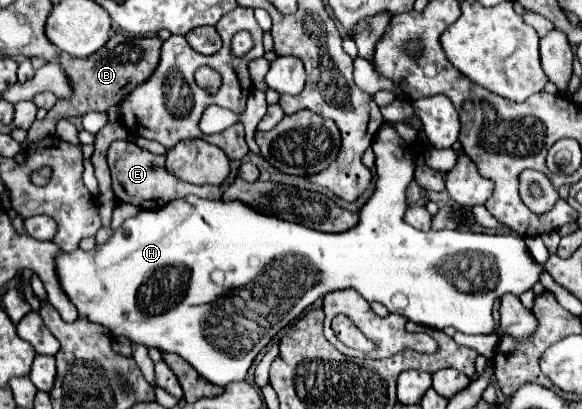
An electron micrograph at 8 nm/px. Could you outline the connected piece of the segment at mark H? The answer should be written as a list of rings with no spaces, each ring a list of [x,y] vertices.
[[[389,124],[379,128],[373,150],[379,176],[375,194],[361,208],[359,224],[347,232],[317,232],[297,222],[265,216],[239,200],[215,202],[189,196],[187,202],[179,198],[159,210],[145,210],[127,218],[103,246],[89,252],[81,248],[73,252],[61,250],[55,260],[61,290],[75,304],[79,316],[109,328],[113,336],[129,338],[133,344],[179,354],[217,386],[243,380],[255,356],[281,328],[293,322],[317,298],[341,288],[355,288],[367,302],[381,302],[389,312],[407,316],[415,324],[439,330],[453,326],[463,334],[495,334],[493,302],[507,292],[521,294],[531,290],[545,268],[531,260],[521,236],[459,230],[421,232],[403,222],[407,210],[405,190],[415,170],[413,156]]]

